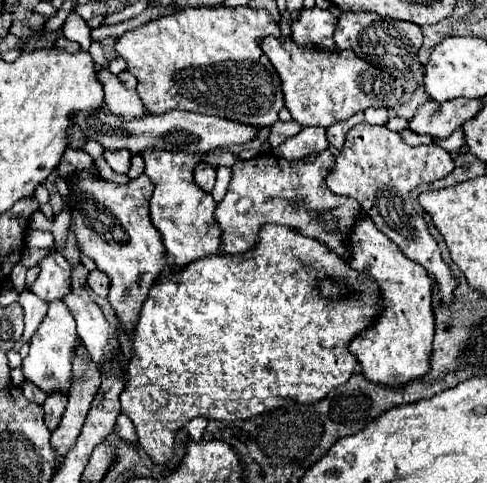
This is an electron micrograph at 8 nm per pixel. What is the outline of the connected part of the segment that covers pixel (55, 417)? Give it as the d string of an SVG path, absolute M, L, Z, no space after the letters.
M47 397L43 409L45 409L45 425L49 427L49 431L57 429L65 405L67 405L67 397Z

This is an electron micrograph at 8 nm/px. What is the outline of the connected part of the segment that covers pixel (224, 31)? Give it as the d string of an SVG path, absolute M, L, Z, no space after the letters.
M189 7L175 15L149 21L125 33L123 37L117 39L115 51L127 61L127 69L137 77L139 81L137 93L149 113L161 115L165 111L181 109L181 111L229 117L231 121L241 121L245 125L271 127L277 121L277 113L283 109L283 93L281 93L279 75L259 45L259 39L269 35L281 37L281 29L265 9Z

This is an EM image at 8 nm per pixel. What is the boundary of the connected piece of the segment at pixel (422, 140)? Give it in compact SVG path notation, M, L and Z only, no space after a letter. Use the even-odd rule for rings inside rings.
M407 129L405 133L401 133L401 137L405 139L405 143L407 143L407 145L431 145L431 143L435 143L435 139L433 139L433 137L417 135L417 133L413 133L411 129Z

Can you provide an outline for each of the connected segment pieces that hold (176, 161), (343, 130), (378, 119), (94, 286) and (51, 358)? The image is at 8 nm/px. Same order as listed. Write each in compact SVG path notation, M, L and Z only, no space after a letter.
M143 151L141 157L145 161L145 173L155 181L155 191L151 197L151 223L163 237L167 253L173 257L175 267L185 267L201 257L221 255L221 227L215 221L213 213L217 209L211 193L197 187L193 179L193 170L197 161L210 162L214 167L231 167L239 159L230 152L211 151L202 158L201 155L191 155L185 151Z
M357 113L357 115L353 115L353 117L345 119L345 121L339 121L339 123L331 125L331 127L327 129L327 139L329 139L329 143L331 143L333 147L337 147L337 149L343 149L347 131L349 131L353 125L361 123L361 117L363 117L363 113Z
M367 109L365 111L365 123L369 125L385 125L389 121L387 109Z
M93 269L87 275L87 285L99 297L107 297L107 293L109 293L109 277L105 277L105 273L99 269Z
M55 301L53 305L49 305L45 319L41 321L35 335L29 341L29 347L31 347L29 355L21 363L25 379L39 387L45 395L51 393L69 395L73 383L73 355L75 355L73 351L79 347L79 335L75 331L75 319L63 301Z

